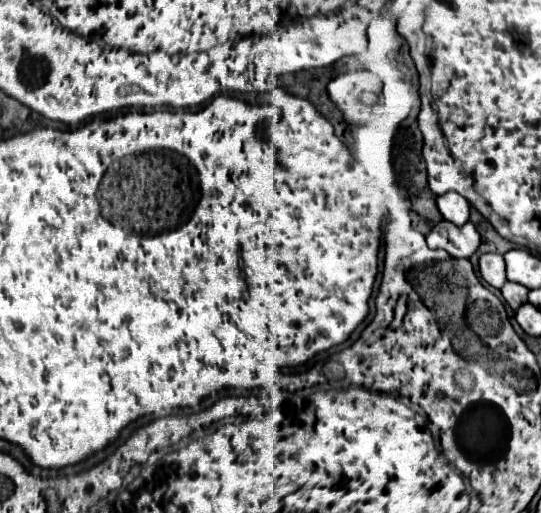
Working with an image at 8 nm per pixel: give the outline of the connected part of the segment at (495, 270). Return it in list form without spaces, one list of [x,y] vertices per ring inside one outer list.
[[[486,253],[480,257],[480,275],[482,279],[500,289],[506,283],[506,265],[504,265],[504,257],[498,253]]]

